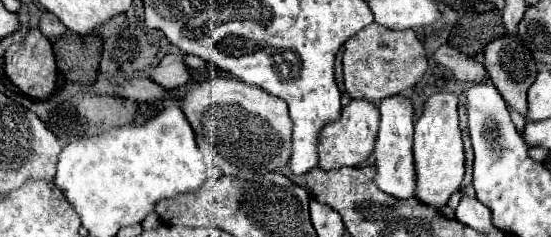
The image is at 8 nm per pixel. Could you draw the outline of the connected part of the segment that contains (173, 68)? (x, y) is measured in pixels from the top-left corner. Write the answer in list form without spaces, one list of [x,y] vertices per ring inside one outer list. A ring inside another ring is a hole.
[[[181,51],[165,55],[163,61],[151,71],[151,79],[167,89],[185,85],[189,81],[189,77],[191,77],[191,71],[187,69],[185,55]]]

